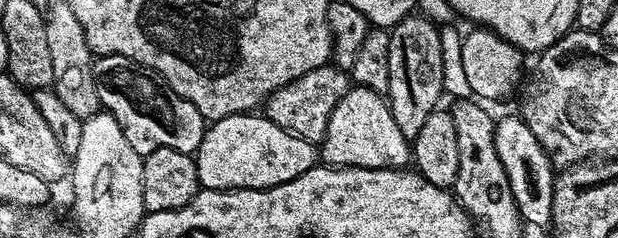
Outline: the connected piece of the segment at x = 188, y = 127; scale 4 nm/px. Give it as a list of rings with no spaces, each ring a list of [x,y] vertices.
[[[106,54],[93,63],[93,75],[102,107],[115,116],[119,128],[135,152],[147,155],[155,148],[175,148],[175,152],[196,155],[207,129],[207,120],[183,96],[179,96],[153,71],[127,56]]]

